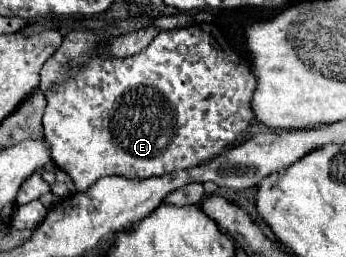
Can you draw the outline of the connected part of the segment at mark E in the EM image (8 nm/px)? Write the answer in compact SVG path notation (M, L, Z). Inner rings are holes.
M191 24L185 28L161 30L143 52L123 58L123 60L113 58L113 56L91 56L89 62L77 60L81 56L81 52L91 50L91 54L93 54L93 42L101 42L101 38L93 36L93 32L89 32L89 30L71 30L69 34L65 34L59 50L41 68L41 88L47 94L47 108L45 108L45 116L43 116L45 138L51 144L51 156L55 160L55 164L73 178L77 192L89 190L103 176L123 176L129 180L145 180L151 176L161 176L161 174L169 174L175 170L187 170L187 168L205 164L205 162L217 158L219 154L223 154L227 148L231 148L233 142L237 140L237 136L255 118L251 100L253 100L253 92L257 88L257 84L255 84L257 76L255 76L253 68L223 40L223 36L219 36L217 32L213 34L207 24Z

